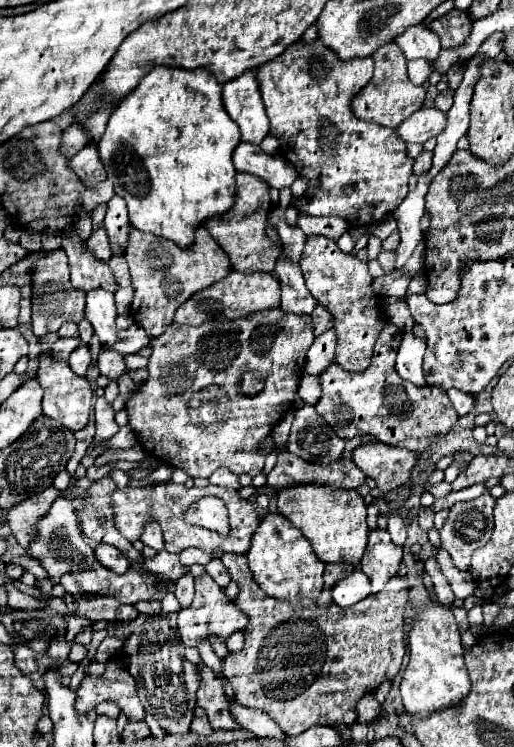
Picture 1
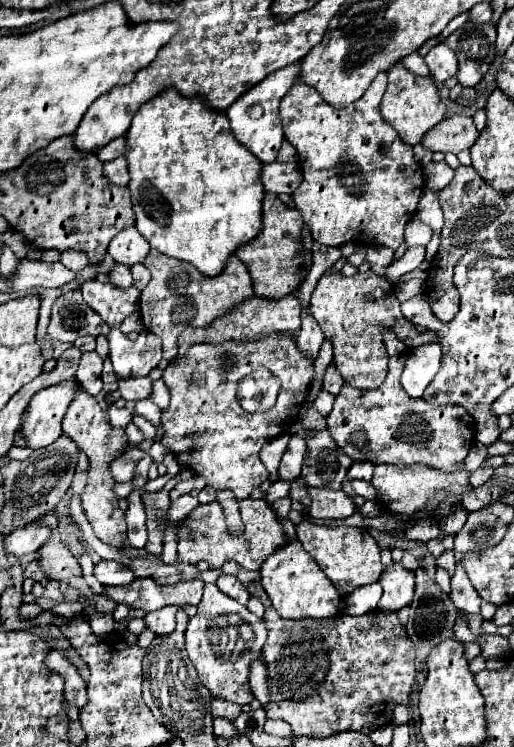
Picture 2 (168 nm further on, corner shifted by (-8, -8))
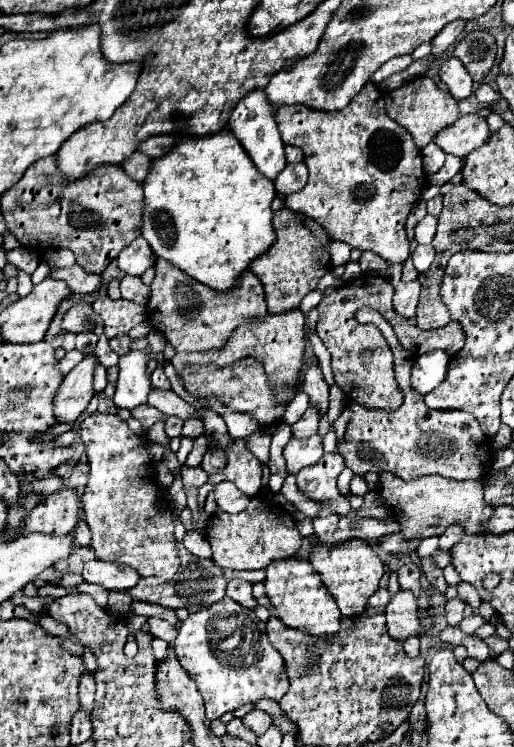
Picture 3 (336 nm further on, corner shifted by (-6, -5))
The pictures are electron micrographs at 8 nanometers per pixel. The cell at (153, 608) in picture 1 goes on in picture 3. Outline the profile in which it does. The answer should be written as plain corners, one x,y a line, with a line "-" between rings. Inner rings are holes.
149,617
149,633
153,635
153,637
159,637
159,639
165,639
167,643
171,643
173,639
175,639
175,635
177,635
177,629
173,627
173,625
169,625
167,621
163,621
163,619
157,619
157,617

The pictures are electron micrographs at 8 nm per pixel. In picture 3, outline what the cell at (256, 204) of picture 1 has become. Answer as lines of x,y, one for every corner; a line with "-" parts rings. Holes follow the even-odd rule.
287,207
273,213
275,241
251,263
251,271
259,277
265,289
265,301
271,313
283,313
299,307
301,299
317,287
317,281
331,267
329,265
329,237
313,219
291,211

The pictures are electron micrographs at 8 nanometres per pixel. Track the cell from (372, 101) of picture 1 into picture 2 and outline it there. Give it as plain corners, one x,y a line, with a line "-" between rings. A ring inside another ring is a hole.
401,62
397,66
393,66
393,70
387,72
389,74
389,86
385,90
383,102
381,102
381,114
383,118
399,132
399,136
415,146
423,140
423,136
445,118
447,106
441,100
437,86
433,84
433,80
419,80
417,76
413,76
411,72
407,72

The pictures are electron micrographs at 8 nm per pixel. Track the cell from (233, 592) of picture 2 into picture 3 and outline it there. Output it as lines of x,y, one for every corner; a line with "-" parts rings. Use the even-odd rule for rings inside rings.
231,579
227,583
227,597
231,597
233,601
237,601
239,605
247,607
247,609
255,609
257,601
251,593
251,583
243,581
243,579

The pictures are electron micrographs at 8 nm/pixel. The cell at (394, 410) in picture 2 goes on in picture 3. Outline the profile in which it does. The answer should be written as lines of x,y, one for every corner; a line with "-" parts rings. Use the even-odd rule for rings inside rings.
361,307
357,319
359,323
373,323
387,339
395,357
395,379
403,393
403,403
395,411
375,411
351,401
345,405
331,427
337,435
337,451
345,457
345,465
355,475
387,471
401,479
415,479
431,473
459,481
485,477
491,467
493,449
477,419
465,411
433,411
425,407
423,397
409,385
413,355
401,347
391,323
371,307

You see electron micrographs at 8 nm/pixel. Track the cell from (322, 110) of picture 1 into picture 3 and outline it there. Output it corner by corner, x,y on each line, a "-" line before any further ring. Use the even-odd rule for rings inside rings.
367,83
367,87
363,87
363,91
339,113
291,105
279,107
275,121
283,143
297,145
305,151
305,165
309,169
307,185
297,193
287,195
285,205
315,219
327,231
331,241
345,241
353,249
373,251
387,263
403,263
409,257
405,221
413,203
421,199
427,177
421,165
421,151
415,147
411,135
387,117
379,87
375,83

